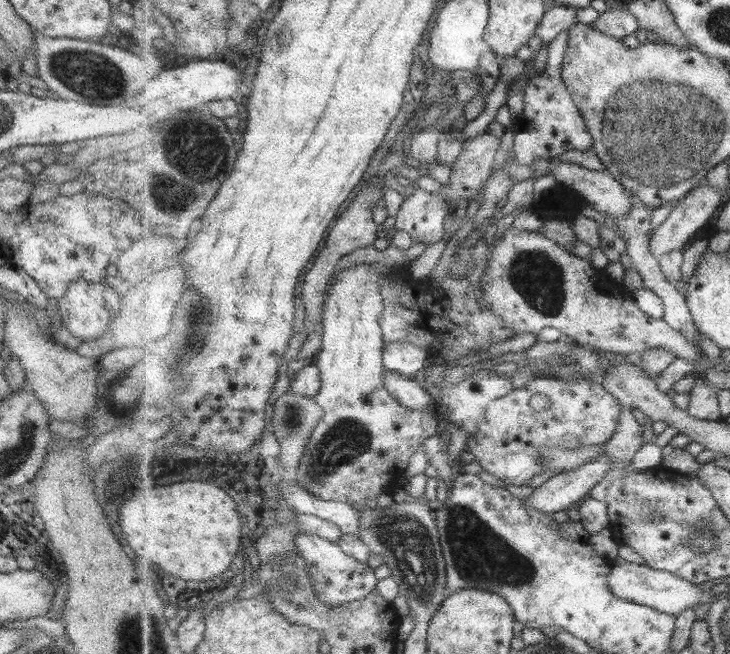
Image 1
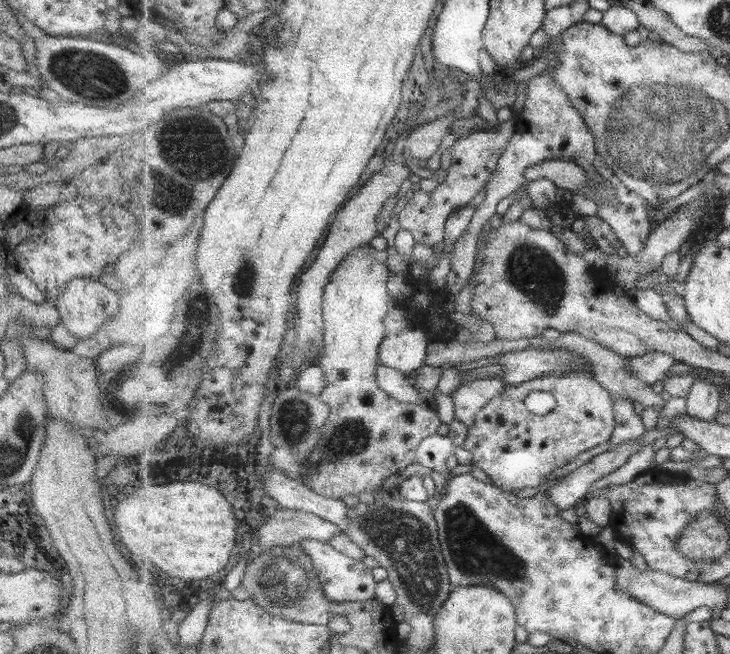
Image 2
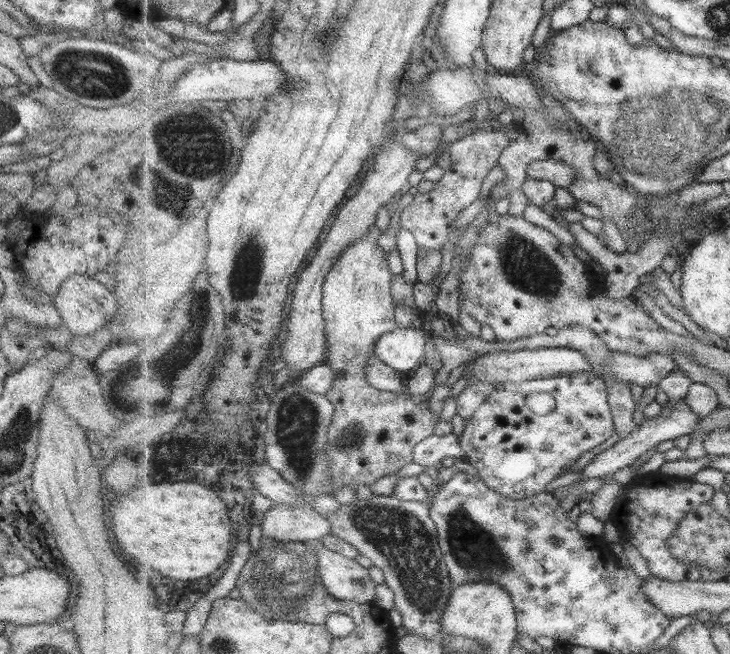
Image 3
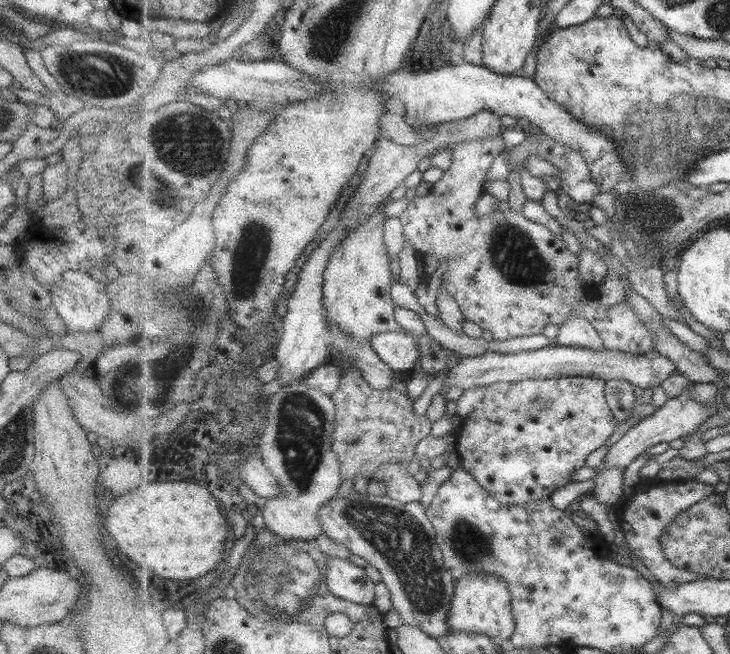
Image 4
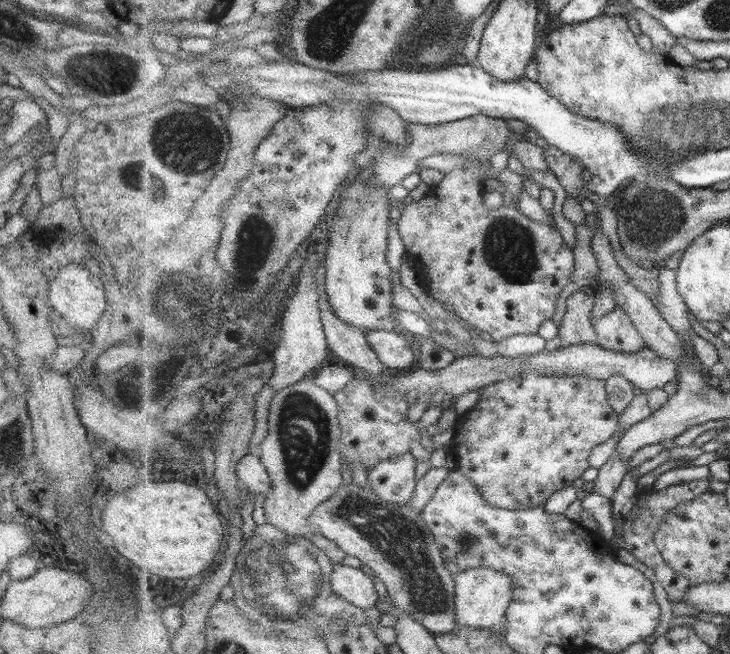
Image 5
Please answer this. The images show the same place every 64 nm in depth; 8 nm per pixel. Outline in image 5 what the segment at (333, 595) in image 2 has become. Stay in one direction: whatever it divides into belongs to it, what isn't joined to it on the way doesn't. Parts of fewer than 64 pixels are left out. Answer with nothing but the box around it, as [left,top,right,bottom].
[331,563,379,612]

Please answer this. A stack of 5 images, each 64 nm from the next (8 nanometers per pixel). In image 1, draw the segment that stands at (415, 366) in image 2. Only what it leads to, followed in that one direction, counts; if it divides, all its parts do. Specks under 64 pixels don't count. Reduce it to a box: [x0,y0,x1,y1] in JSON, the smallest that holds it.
[384,343,430,380]

